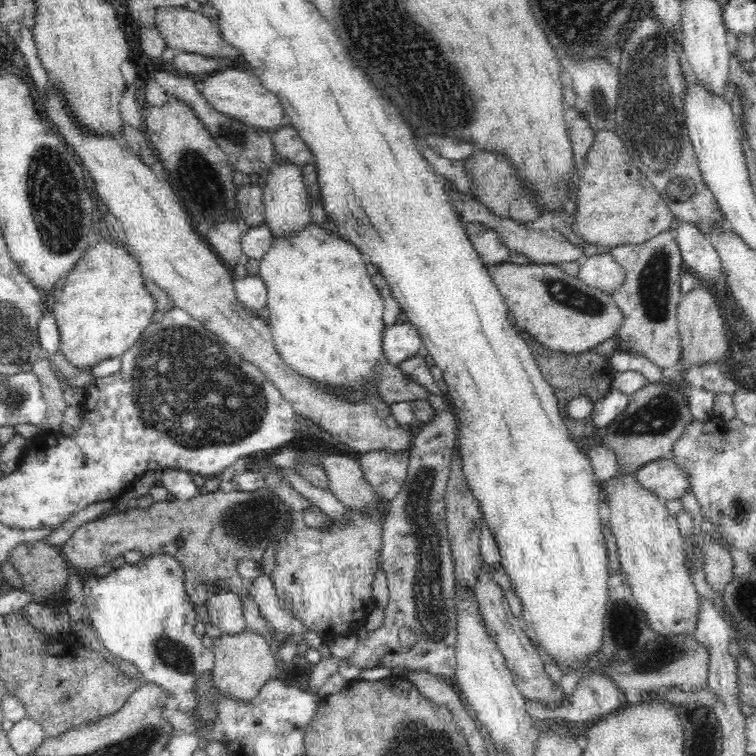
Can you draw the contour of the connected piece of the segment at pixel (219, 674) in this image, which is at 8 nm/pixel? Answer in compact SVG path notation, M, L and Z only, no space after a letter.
M248 628L237 635L222 633L213 640L212 647L215 654L214 678L212 678L214 692L222 698L251 701L266 682L275 676L277 653L261 634Z

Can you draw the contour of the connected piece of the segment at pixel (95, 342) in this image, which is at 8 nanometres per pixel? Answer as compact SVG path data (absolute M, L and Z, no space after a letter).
M100 240L94 244L94 248L88 247L62 282L64 286L56 291L56 297L53 298L53 315L60 333L59 350L80 371L92 368L104 359L122 356L140 338L157 309L154 297L145 287L145 277L139 262L133 253L128 254L122 244Z

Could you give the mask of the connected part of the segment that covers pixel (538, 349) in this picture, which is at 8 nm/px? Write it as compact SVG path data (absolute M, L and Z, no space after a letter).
M526 331L520 332L521 337L529 344L537 365L542 371L548 384L554 389L557 402L560 402L560 410L564 410L564 392L566 398L584 396L590 398L592 405L610 391L612 374L615 370L611 368L609 358L599 353L596 349L590 349L581 353L564 351L552 351L546 348L540 341L534 340Z

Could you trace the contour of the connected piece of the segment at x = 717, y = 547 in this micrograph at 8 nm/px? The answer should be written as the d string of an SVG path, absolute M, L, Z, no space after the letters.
M706 533L701 535L698 541L706 541L702 542L702 553L705 557L703 570L706 582L714 591L722 593L726 584L733 579L734 561L731 552L721 544L711 542Z

